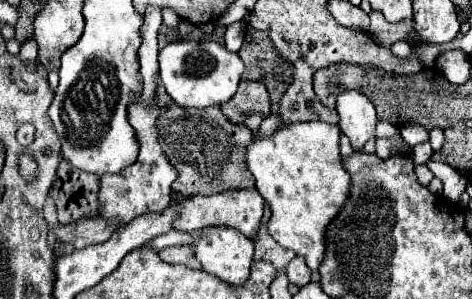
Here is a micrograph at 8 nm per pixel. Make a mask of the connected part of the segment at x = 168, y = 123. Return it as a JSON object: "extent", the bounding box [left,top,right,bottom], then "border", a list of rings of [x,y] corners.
{"extent":[158,86,254,198],"border":[[[158,86],[158,106],[160,106],[160,144],[164,154],[170,158],[172,166],[178,170],[178,180],[172,190],[182,198],[196,194],[218,194],[230,188],[252,188],[254,178],[246,166],[246,146],[252,140],[248,126],[228,122],[220,106],[210,106],[204,110],[182,108],[168,98],[164,86]]]}

